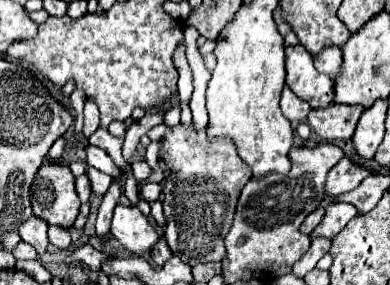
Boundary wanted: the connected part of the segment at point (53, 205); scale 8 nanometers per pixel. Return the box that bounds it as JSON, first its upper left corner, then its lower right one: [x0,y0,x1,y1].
[31,159,81,229]

